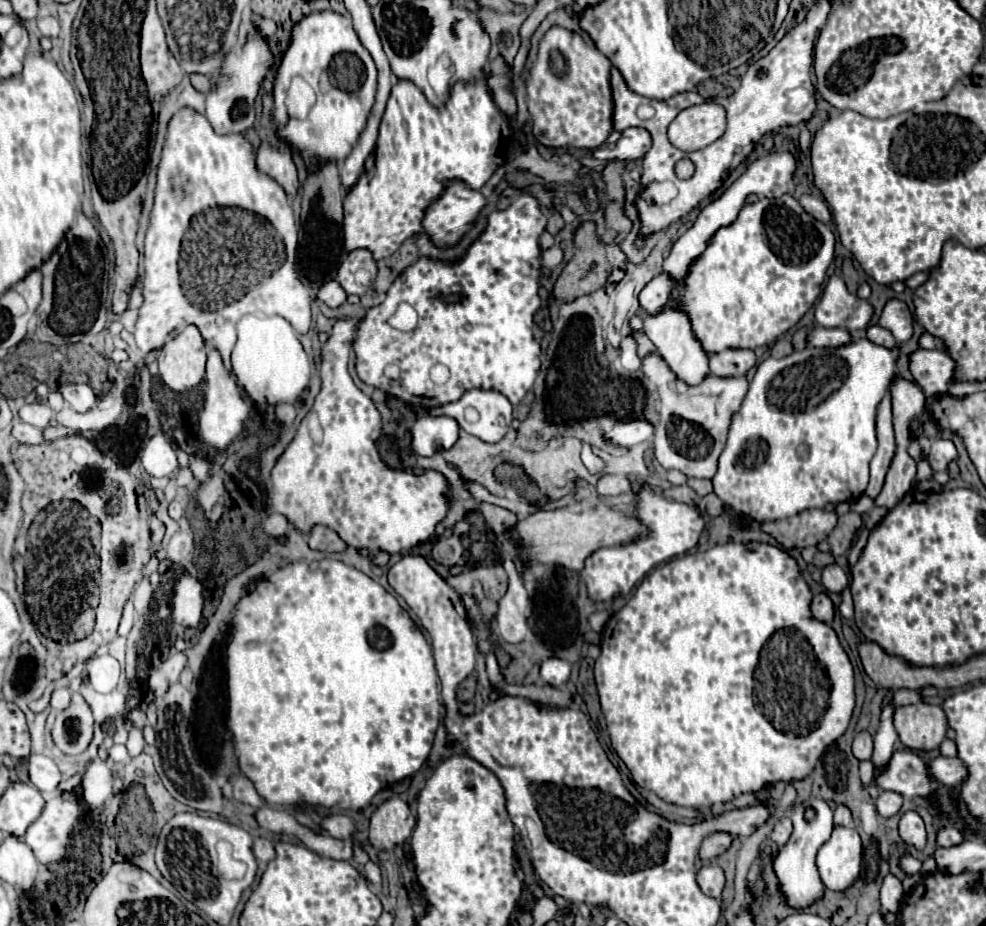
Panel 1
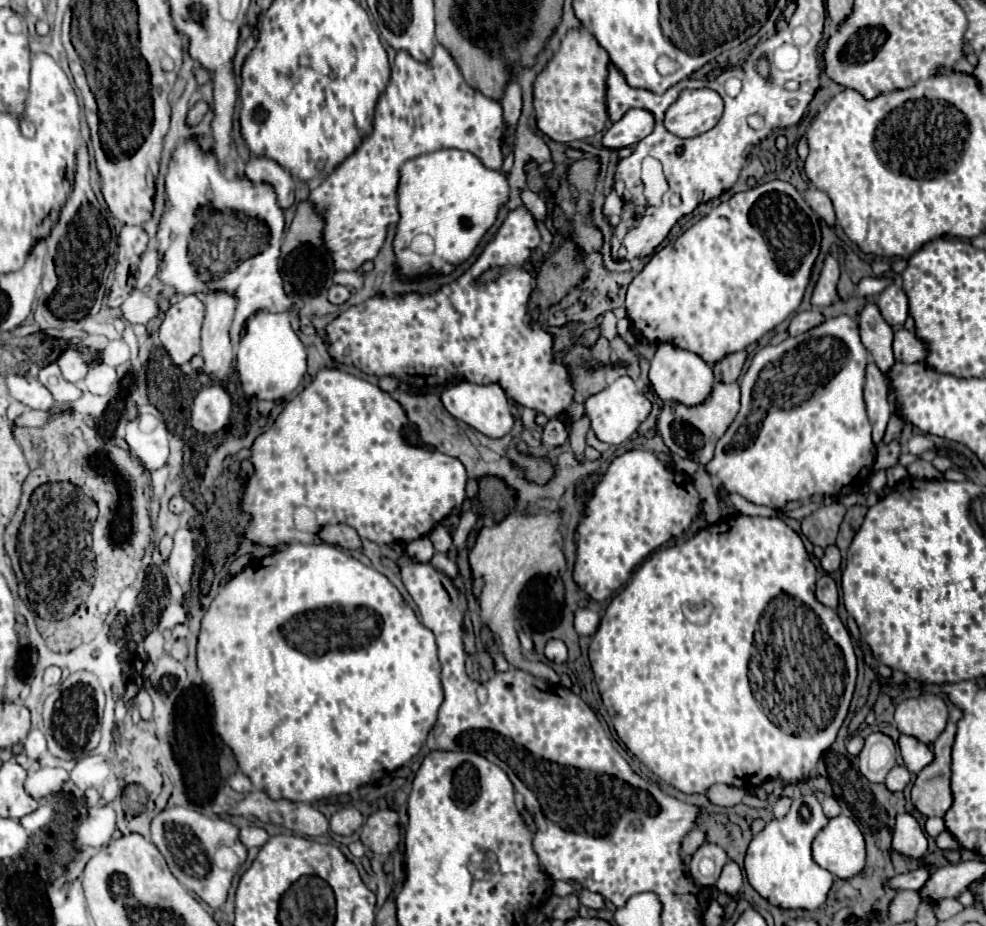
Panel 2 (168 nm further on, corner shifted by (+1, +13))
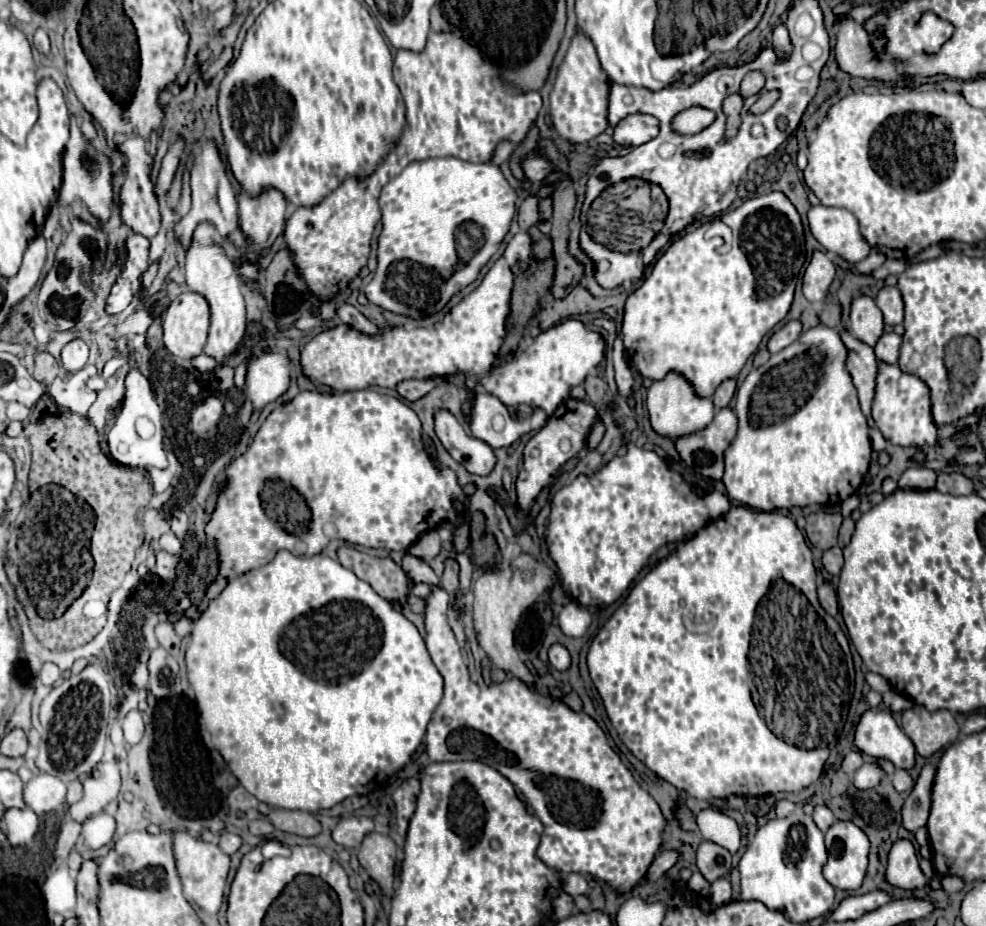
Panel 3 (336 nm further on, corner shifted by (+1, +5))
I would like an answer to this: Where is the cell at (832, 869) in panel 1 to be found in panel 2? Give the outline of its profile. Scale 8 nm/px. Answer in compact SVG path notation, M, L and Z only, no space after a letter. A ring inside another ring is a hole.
M836 816L812 842L814 860L838 878L852 878L864 868L866 844L848 816Z

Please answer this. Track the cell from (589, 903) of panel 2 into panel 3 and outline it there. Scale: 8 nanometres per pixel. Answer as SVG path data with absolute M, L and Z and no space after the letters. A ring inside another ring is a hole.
M566 874L564 876L564 892L570 896L580 896L588 892L588 882L582 874Z

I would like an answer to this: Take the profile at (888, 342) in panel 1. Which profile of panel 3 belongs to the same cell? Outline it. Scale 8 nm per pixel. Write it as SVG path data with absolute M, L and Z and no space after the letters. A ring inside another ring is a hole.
M854 298L850 312L850 334L868 346L876 346L876 342L884 334L882 312L872 298Z

